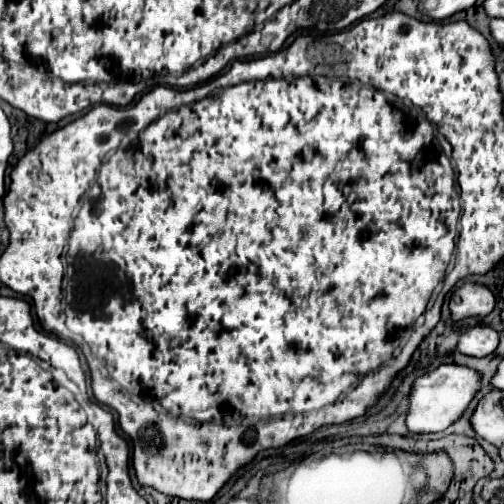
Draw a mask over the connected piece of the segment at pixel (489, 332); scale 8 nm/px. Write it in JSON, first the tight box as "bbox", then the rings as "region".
{"bbox":[457,325,499,357],"region":[[[473,325],[465,329],[457,341],[457,351],[471,357],[487,357],[495,351],[499,333],[489,325]]]}

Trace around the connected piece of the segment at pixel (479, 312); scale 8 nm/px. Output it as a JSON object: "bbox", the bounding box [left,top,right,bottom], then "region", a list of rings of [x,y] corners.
{"bbox":[451,281,495,319],"region":[[[465,281],[453,295],[451,295],[451,313],[453,319],[465,319],[465,317],[485,317],[495,307],[495,297],[487,285]]]}

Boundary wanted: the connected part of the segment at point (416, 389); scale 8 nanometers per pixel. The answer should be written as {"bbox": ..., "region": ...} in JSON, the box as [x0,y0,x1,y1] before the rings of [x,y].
{"bbox":[405,365,479,433],"region":[[[439,365],[421,377],[417,377],[411,385],[409,407],[405,425],[411,433],[439,433],[445,431],[453,421],[461,417],[467,403],[479,391],[479,375],[461,365]]]}

